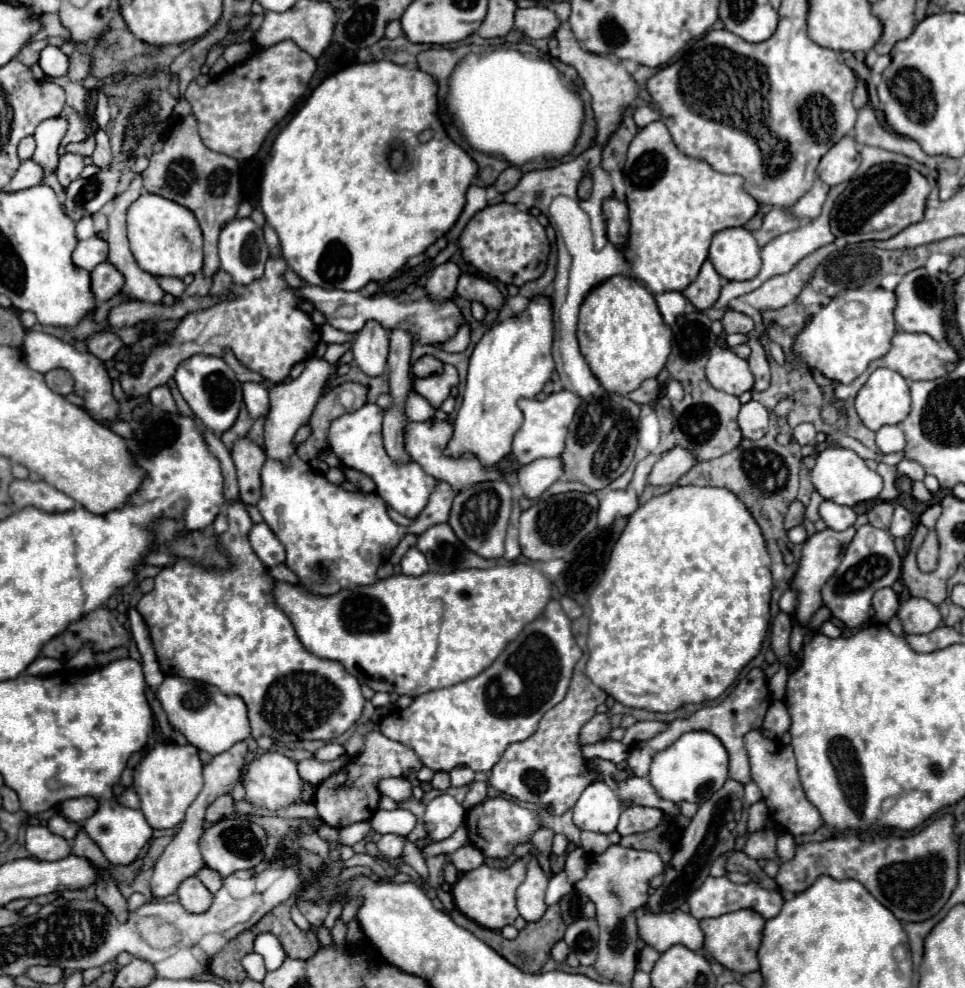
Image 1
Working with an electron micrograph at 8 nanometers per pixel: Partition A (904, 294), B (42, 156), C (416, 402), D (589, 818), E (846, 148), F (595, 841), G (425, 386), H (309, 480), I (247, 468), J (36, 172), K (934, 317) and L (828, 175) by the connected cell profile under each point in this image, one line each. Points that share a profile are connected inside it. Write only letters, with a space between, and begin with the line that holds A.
A K
B
C
D
E L
F
G
H
I
J

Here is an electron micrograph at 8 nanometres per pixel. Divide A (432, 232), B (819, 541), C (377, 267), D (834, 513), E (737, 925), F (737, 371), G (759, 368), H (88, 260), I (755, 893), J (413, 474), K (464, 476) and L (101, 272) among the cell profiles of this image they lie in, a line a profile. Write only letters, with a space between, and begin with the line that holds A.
A C
B
D
E
F
G
H
I
J
K
L

